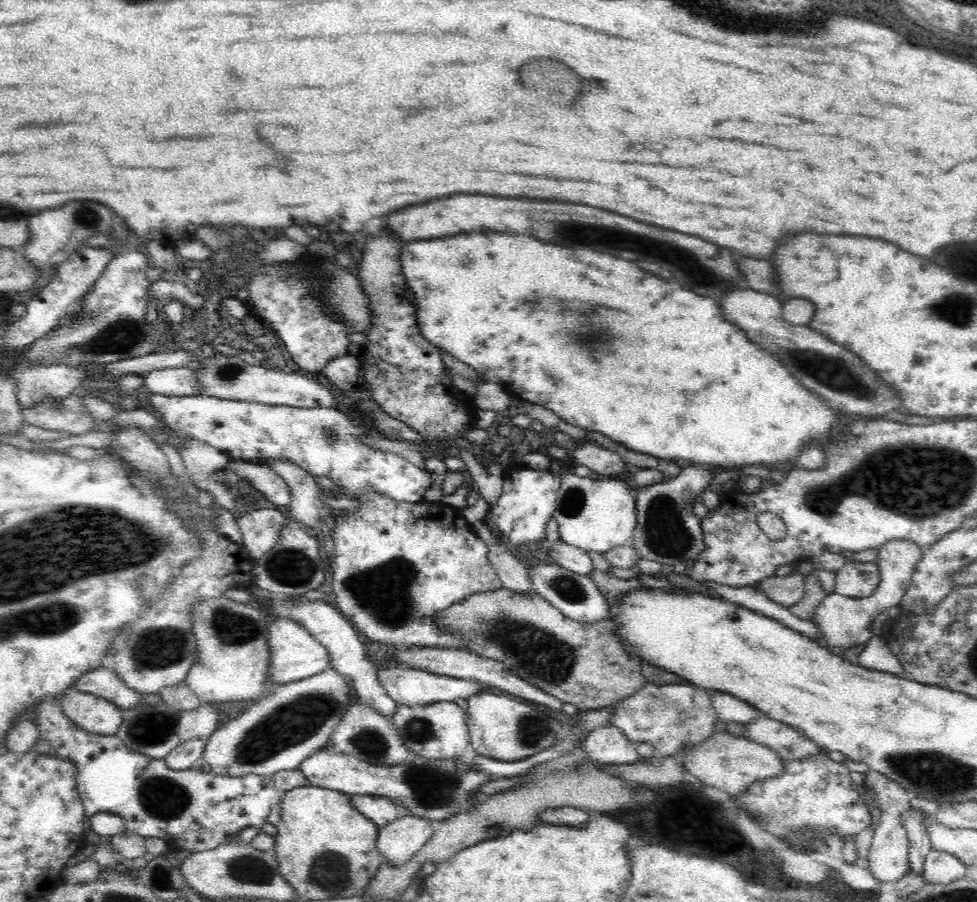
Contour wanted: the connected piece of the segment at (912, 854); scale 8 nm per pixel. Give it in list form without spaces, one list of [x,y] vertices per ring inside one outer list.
[[[910,806],[908,810],[902,812],[902,823],[906,827],[906,834],[909,838],[909,872],[916,872],[916,874],[923,874],[924,860],[926,854],[932,850],[930,843],[929,828],[923,822],[924,813],[922,811],[915,811]]]

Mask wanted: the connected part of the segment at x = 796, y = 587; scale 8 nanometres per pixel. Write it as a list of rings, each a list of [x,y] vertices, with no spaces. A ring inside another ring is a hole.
[[[797,569],[783,577],[774,576],[760,580],[754,587],[778,604],[789,607],[802,600],[804,596],[804,574]]]

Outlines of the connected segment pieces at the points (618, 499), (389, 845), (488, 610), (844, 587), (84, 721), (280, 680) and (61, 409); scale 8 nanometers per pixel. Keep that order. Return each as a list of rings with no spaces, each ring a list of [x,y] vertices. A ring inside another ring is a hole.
[[[553,465],[552,471],[562,478],[555,501],[554,520],[558,523],[559,540],[586,553],[606,553],[631,542],[637,524],[637,500],[633,489],[617,477],[592,480],[576,476]]]
[[[410,814],[390,820],[384,828],[379,828],[376,850],[386,863],[394,867],[403,865],[426,844],[426,840],[430,840],[437,824]]]
[[[504,587],[478,592],[439,613],[436,622],[442,631],[454,631],[456,635],[462,635],[462,645],[468,651],[504,663],[504,667],[518,673],[522,679],[562,702],[573,704],[580,711],[614,706],[622,699],[636,694],[647,682],[641,671],[641,660],[638,655],[628,653],[616,635],[617,626],[613,620],[607,618],[594,624],[580,624],[564,616],[536,592],[518,594]]]
[[[848,559],[835,573],[835,591],[846,597],[867,597],[873,594],[880,582],[877,560],[864,563]]]
[[[70,688],[57,700],[66,716],[83,731],[114,736],[122,724],[122,709],[105,698]]]
[[[273,618],[267,629],[270,645],[270,668],[268,677],[272,684],[284,685],[298,682],[324,672],[330,666],[330,653],[320,644],[302,623],[290,618]]]
[[[75,393],[55,403],[22,409],[24,421],[46,430],[60,431],[64,436],[86,434],[93,430],[95,418],[88,414],[81,400]]]

